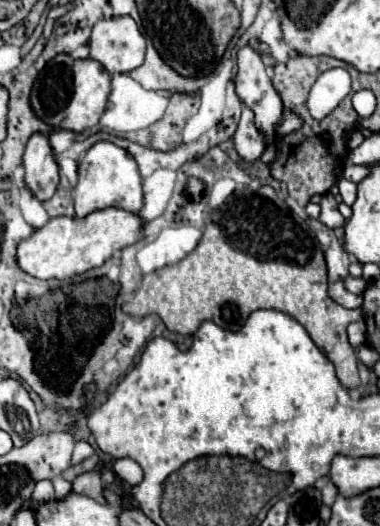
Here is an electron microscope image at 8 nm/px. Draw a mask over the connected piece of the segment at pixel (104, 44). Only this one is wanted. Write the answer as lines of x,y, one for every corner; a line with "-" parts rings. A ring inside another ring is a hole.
132,16
102,18
90,36
90,58
100,62
110,74
130,72
144,62
146,38

